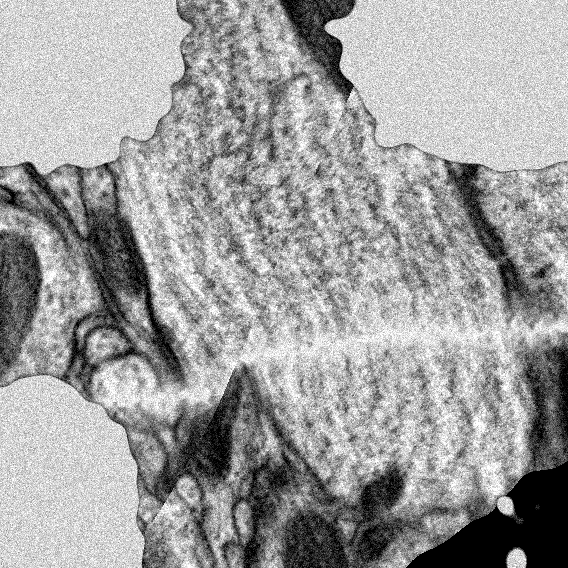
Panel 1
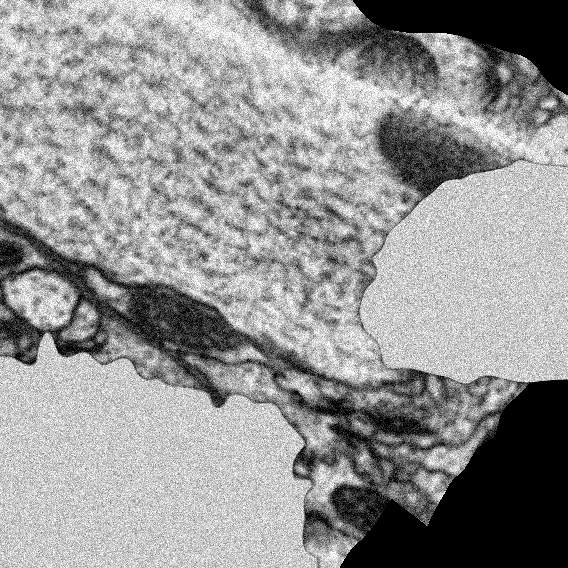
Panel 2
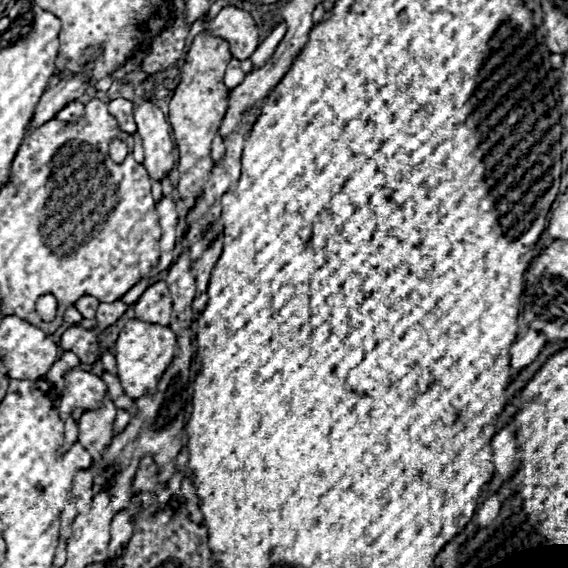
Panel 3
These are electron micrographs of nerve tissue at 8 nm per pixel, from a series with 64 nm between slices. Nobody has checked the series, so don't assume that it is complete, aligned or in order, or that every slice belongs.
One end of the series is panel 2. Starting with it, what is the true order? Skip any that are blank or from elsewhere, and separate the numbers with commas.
2, 1, 3

